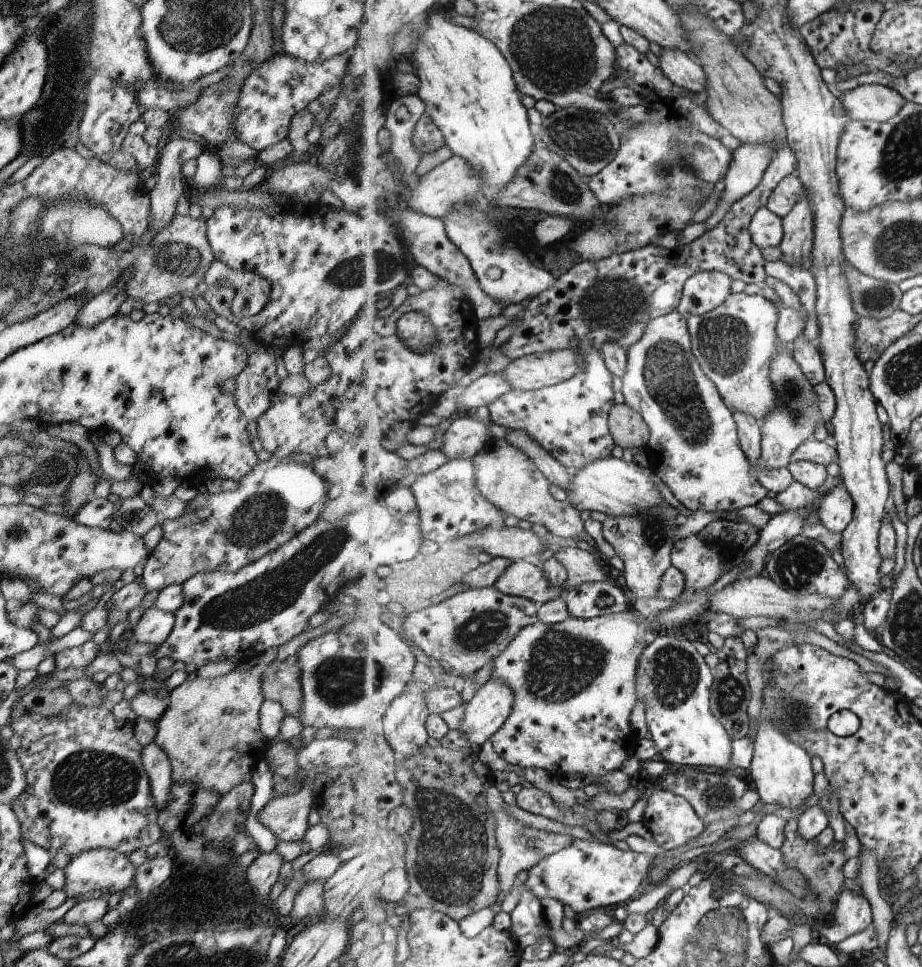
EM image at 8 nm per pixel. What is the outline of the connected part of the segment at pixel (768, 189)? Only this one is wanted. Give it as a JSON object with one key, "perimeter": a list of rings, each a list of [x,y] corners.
{"perimeter":[[[789,144],[779,148],[772,163],[765,172],[761,184],[748,196],[737,202],[732,210],[723,218],[723,222],[706,231],[705,234],[686,246],[678,246],[675,250],[667,250],[655,244],[642,247],[622,254],[615,254],[610,258],[602,260],[585,260],[573,265],[567,272],[563,273],[553,289],[543,292],[540,296],[529,300],[530,306],[522,314],[522,323],[514,328],[513,335],[501,346],[494,348],[491,344],[482,348],[475,347],[472,352],[472,365],[481,361],[489,362],[489,355],[493,349],[500,352],[510,360],[521,359],[536,353],[548,351],[561,351],[569,349],[573,340],[584,341],[585,345],[592,345],[597,351],[602,351],[603,346],[609,341],[618,341],[621,347],[629,349],[633,344],[642,340],[649,322],[654,317],[666,316],[667,313],[678,310],[684,295],[685,284],[700,271],[722,271],[732,280],[740,280],[745,284],[764,282],[768,277],[765,270],[765,256],[759,246],[753,242],[750,225],[753,216],[764,207],[768,207],[773,190],[777,188],[785,178],[791,174],[797,174],[797,158],[795,152],[790,149]]]}

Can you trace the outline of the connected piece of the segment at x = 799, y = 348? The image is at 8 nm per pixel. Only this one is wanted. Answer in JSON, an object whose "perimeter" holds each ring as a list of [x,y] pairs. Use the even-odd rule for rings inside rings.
{"perimeter":[[[804,330],[794,342],[795,350],[792,356],[796,364],[800,366],[800,370],[805,374],[805,377],[815,387],[821,382],[826,381],[826,371],[817,348],[810,343],[805,343],[802,340],[803,335]]]}

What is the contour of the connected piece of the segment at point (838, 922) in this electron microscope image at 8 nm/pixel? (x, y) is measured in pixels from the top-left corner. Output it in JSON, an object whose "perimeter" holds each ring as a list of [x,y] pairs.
{"perimeter":[[[845,889],[837,902],[834,924],[825,927],[811,921],[814,930],[819,930],[831,946],[865,930],[874,923],[874,913],[870,901],[859,891]]]}

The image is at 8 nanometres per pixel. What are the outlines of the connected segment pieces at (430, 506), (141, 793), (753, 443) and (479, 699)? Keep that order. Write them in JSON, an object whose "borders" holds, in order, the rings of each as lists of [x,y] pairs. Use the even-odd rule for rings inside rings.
{"borders":[[[[453,459],[438,470],[419,476],[410,490],[420,511],[422,536],[437,544],[503,525],[508,518],[503,509],[482,496],[478,489],[476,466],[471,459]]],[[[72,702],[71,708],[65,713],[62,711],[59,716],[51,716],[51,718],[43,718],[38,713],[24,711],[17,720],[13,723],[8,723],[13,734],[19,735],[19,747],[16,749],[16,755],[22,769],[24,770],[24,778],[26,780],[25,790],[9,805],[15,813],[16,819],[20,824],[20,833],[23,839],[29,840],[31,844],[43,848],[51,857],[55,852],[64,850],[65,853],[71,856],[78,855],[80,852],[85,852],[93,849],[109,849],[114,850],[124,855],[129,855],[137,848],[147,848],[150,844],[157,842],[161,836],[161,830],[157,825],[157,811],[154,807],[154,802],[150,797],[150,788],[148,776],[141,762],[142,746],[137,743],[133,737],[133,721],[125,719],[116,720],[111,714],[111,710],[105,708],[87,708],[79,706]]],[[[735,413],[738,425],[740,444],[753,467],[761,467],[762,461],[762,428],[755,418]]],[[[491,678],[466,703],[465,716],[458,730],[476,748],[504,727],[514,703],[513,690],[505,682]]]]}

